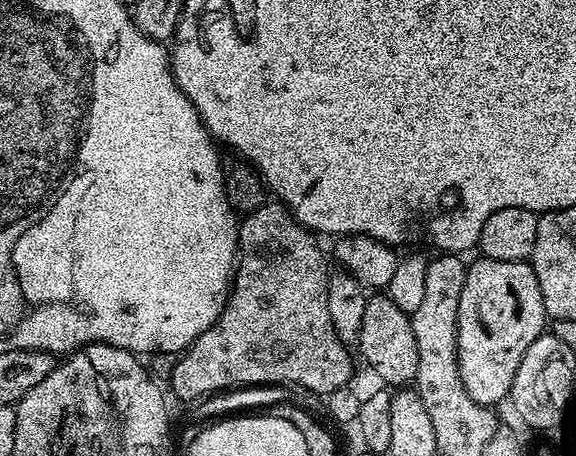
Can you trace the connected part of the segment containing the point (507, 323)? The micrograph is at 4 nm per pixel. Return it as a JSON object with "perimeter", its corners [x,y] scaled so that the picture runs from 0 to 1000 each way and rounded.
{"perimeter":[[[839,561],[828,564],[828,575],[811,586],[806,594],[806,621],[802,623],[802,640],[795,658],[795,693],[792,695],[792,779],[795,781],[795,798],[799,800],[799,822],[802,825],[802,842],[809,851],[809,860],[816,860],[816,868],[832,890],[845,890],[861,895],[868,879],[880,875],[889,860],[889,844],[896,831],[899,807],[906,798],[906,785],[913,781],[913,768],[920,763],[920,754],[927,754],[927,746],[934,746],[938,732],[946,730],[948,706],[953,695],[941,658],[941,632],[934,632],[934,605],[927,605],[922,581],[915,572],[880,575],[878,570],[858,570]]]}

